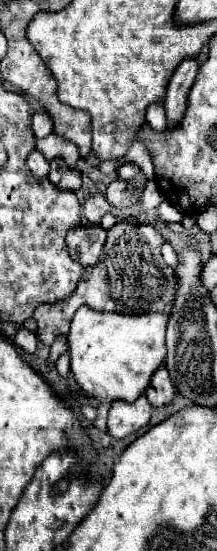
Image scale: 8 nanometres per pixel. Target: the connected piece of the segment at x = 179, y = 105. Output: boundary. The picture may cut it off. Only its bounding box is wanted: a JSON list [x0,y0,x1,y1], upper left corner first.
[164,58,198,126]

